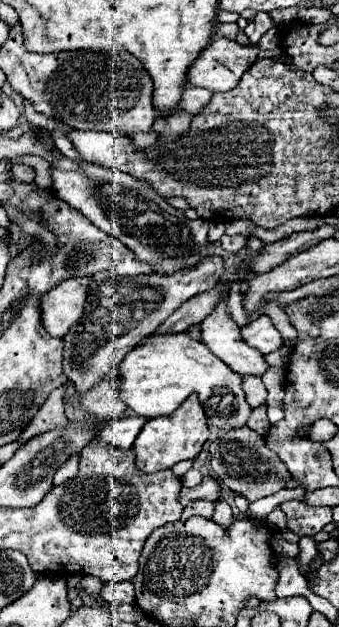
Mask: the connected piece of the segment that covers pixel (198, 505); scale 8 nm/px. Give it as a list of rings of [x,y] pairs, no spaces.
[[[193,501],[193,503],[189,503],[189,505],[183,509],[181,519],[189,519],[189,517],[193,517],[193,515],[201,515],[201,517],[205,517],[205,519],[211,519],[213,509],[215,509],[215,505],[213,505],[211,501]]]

